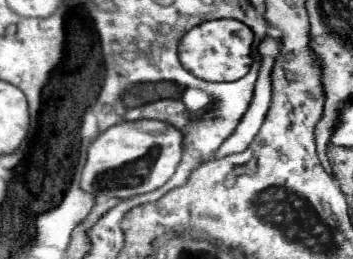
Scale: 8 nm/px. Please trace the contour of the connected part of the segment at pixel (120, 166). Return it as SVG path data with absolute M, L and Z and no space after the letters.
M121 120L91 142L81 176L81 188L95 196L109 194L119 198L131 198L157 190L173 176L181 160L181 150L181 130L175 126L161 120Z

